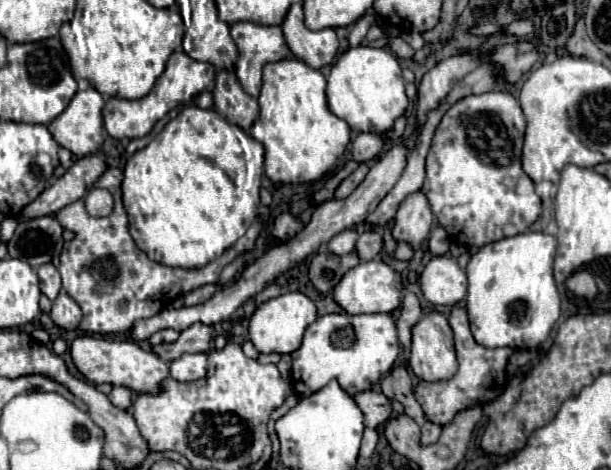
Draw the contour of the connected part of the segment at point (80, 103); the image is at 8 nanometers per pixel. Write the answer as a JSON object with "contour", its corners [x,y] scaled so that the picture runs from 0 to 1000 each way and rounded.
{"contour":[[[155,187],[129,191],[103,243],[77,264],[87,294],[123,332],[142,332],[169,306],[169,204]]]}

